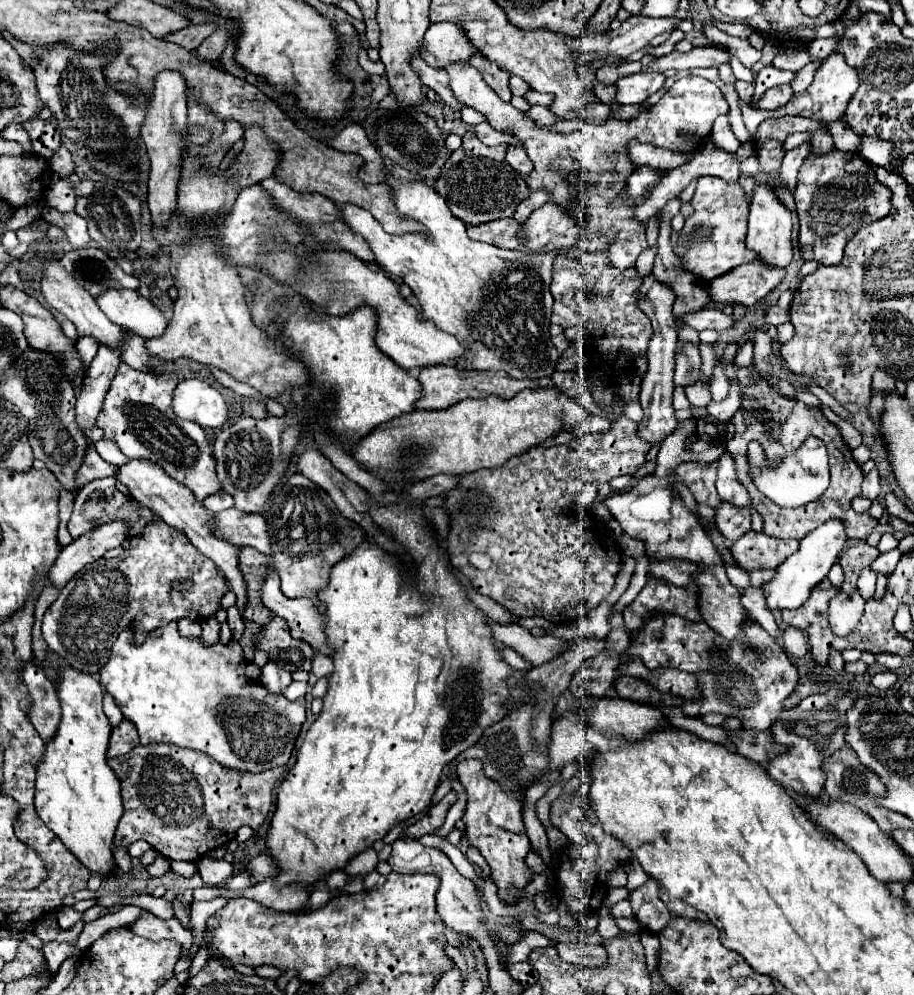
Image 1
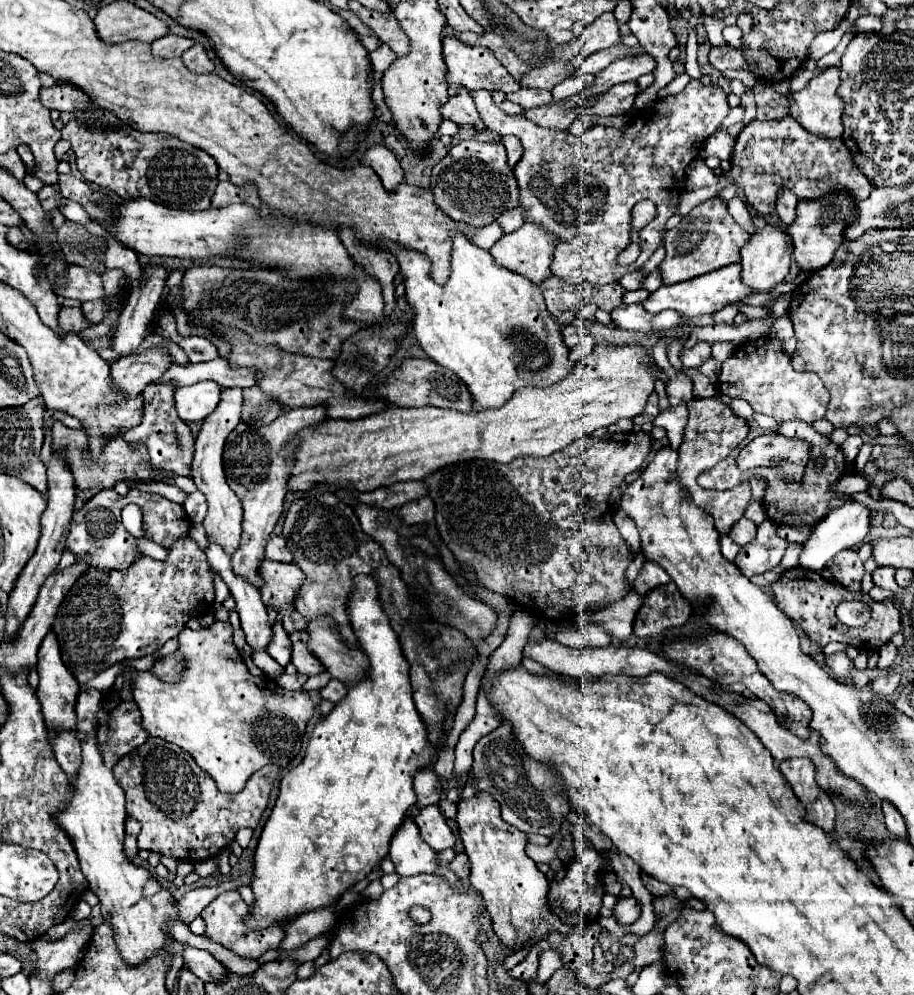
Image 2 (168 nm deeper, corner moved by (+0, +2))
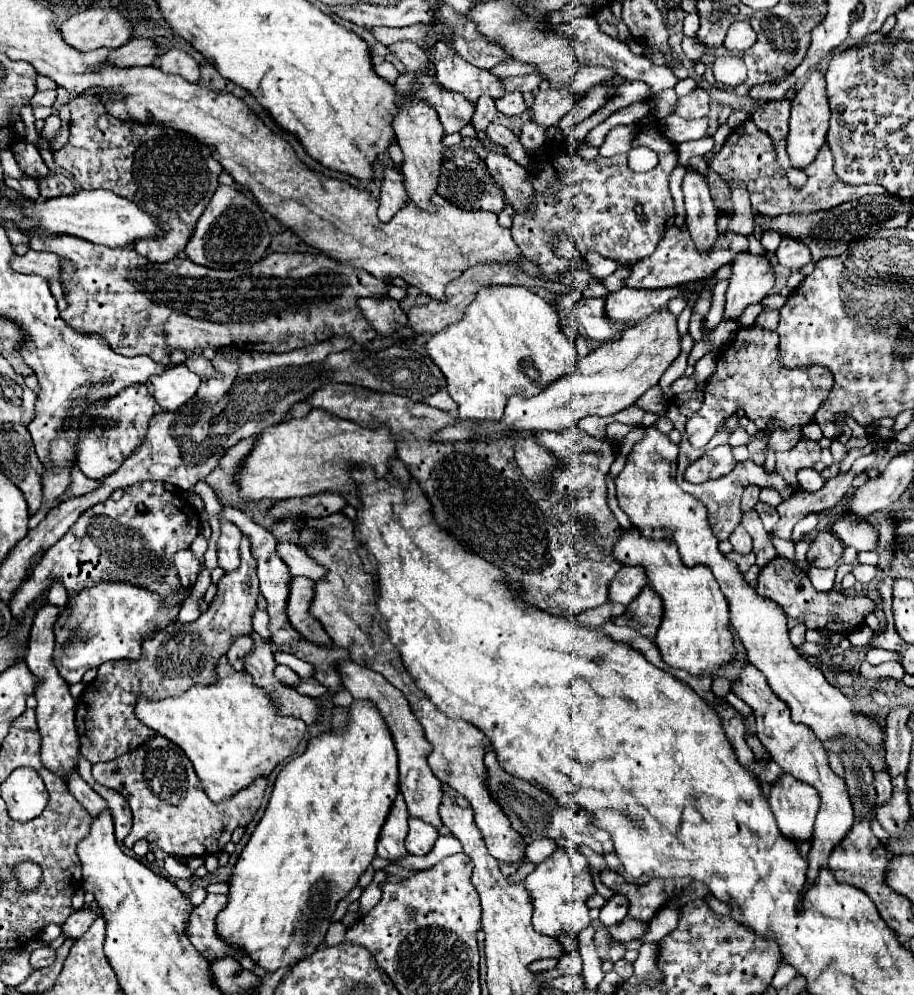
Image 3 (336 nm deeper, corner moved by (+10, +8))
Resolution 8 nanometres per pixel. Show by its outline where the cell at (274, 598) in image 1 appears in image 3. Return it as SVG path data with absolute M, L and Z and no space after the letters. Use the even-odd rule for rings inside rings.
M343 660L339 670L343 676L343 686L351 692L351 696L359 698L359 700L367 700L377 710L381 710L381 716L391 730L391 736L395 740L395 748L399 752L399 790L405 796L409 814L413 818L419 818L419 820L435 826L435 828L441 828L441 818L437 812L437 808L441 804L441 796L443 796L441 782L437 780L437 776L431 772L431 768L427 764L427 756L431 754L431 746L425 740L425 734L423 734L417 718L413 716L409 702L405 700L401 690L391 686L381 674L377 674L369 668L361 668L359 664L355 664L351 660Z

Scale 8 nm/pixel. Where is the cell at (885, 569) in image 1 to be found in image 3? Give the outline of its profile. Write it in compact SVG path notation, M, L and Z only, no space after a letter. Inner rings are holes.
M857 564L853 568L853 576L859 580L859 582L871 582L875 576L877 576L877 568L875 566L863 566L863 564Z

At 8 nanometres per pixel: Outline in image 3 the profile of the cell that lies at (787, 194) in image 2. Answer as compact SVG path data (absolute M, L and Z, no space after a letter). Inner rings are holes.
M769 232L769 234L763 234L763 236L761 236L761 244L765 246L765 250L767 250L769 254L773 254L773 252L777 250L779 242L781 242L781 236L779 236L779 234L773 234L773 232Z

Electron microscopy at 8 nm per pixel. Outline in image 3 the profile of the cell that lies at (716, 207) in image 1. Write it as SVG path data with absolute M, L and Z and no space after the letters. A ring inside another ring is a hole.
M671 226L671 230L667 230L661 238L661 242L657 244L657 250L645 258L641 258L641 262L635 262L631 266L631 274L625 278L625 288L645 288L645 290L655 290L655 288L679 288L683 284L689 282L701 282L705 278L711 278L721 266L731 264L737 254L741 252L749 252L747 248L747 238L727 232L721 234L715 242L715 248L709 254L699 254L699 250L695 248L691 236L687 230L679 230L675 226Z

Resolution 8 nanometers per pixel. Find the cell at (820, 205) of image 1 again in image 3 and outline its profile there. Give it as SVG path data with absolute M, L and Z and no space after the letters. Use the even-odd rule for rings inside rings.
M783 238L777 252L775 252L779 264L791 268L791 270L799 270L805 264L811 262L811 254L807 250L807 246L803 242L791 240L791 238Z

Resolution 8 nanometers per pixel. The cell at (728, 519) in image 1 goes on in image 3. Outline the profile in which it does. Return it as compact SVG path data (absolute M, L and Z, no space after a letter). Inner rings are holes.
M739 526L733 534L731 534L731 538L729 538L729 542L733 544L733 550L735 552L739 552L739 554L749 554L751 550L753 550L753 542L751 542L751 536Z

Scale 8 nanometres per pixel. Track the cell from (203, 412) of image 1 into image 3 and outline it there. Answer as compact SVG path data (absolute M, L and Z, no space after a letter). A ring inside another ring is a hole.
M179 364L179 366L167 368L161 374L155 374L153 378L149 378L149 382L153 386L153 396L157 404L163 410L177 410L189 398L195 396L201 384L201 378L191 370L187 370L183 364Z

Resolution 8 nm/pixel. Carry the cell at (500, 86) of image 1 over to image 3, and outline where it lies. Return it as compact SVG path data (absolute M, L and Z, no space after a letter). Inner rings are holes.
M481 96L481 98L477 100L477 104L475 104L475 114L473 114L471 126L473 126L477 132L481 132L481 130L485 130L485 128L489 126L489 122L491 122L497 114L499 114L499 112L497 112L497 108L495 108L493 98Z

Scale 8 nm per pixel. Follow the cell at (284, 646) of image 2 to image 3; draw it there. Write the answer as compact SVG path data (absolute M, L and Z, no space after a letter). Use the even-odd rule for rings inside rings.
M223 506L223 510L219 512L219 520L227 520L231 524L235 524L251 542L251 554L253 558L257 560L257 576L259 576L259 588L263 592L263 596L267 598L267 612L269 612L269 630L273 634L273 642L277 646L281 644L287 644L291 646L293 642L299 642L299 640L305 640L289 622L287 618L287 598L289 598L289 584L291 584L291 574L289 574L289 568L287 564L281 560L281 556L277 554L277 540L273 538L273 534L265 528L261 528L259 524L255 524L247 514L243 514L241 510L237 508L229 508L229 506Z

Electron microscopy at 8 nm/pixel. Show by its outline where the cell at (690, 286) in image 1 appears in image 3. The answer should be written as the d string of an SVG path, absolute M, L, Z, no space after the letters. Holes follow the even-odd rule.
M621 266L621 268L619 268L617 272L613 272L611 276L603 278L601 284L603 284L609 292L615 292L615 290L619 290L619 288L623 286L623 278L627 278L627 268L625 268L625 266Z

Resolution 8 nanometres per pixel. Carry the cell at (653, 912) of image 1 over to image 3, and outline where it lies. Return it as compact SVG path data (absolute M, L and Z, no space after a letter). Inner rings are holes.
M615 894L615 896L609 898L607 904L601 908L599 920L601 920L603 926L619 924L619 922L627 916L627 910L629 910L629 900L627 900L623 894Z

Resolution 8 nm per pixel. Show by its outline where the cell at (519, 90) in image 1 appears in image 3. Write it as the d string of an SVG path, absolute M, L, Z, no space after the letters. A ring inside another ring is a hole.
M445 42L435 44L431 54L433 54L435 70L437 70L437 80L447 90L463 94L469 102L477 102L477 98L481 94L487 94L493 100L503 98L505 90L501 90L499 78L495 78L487 70L481 70L481 68L465 62Z

